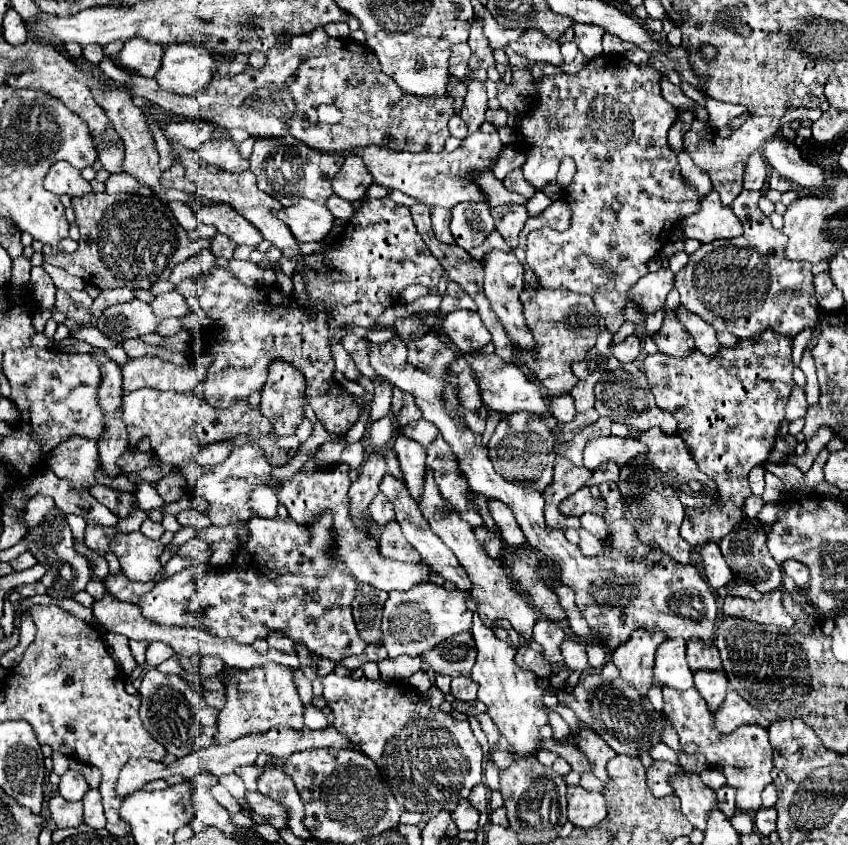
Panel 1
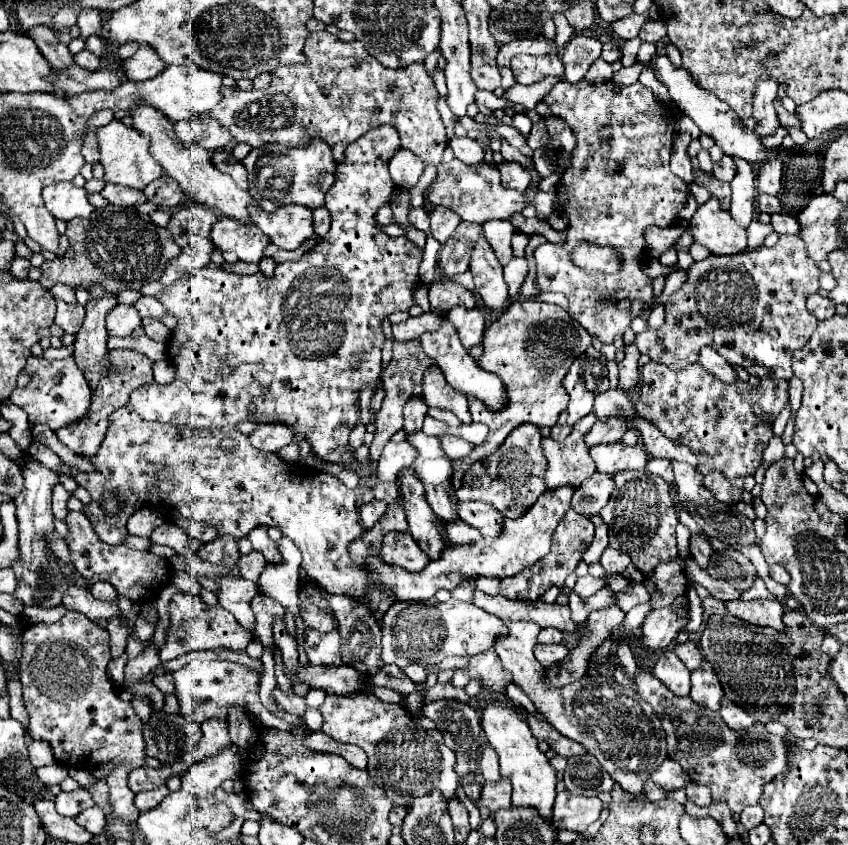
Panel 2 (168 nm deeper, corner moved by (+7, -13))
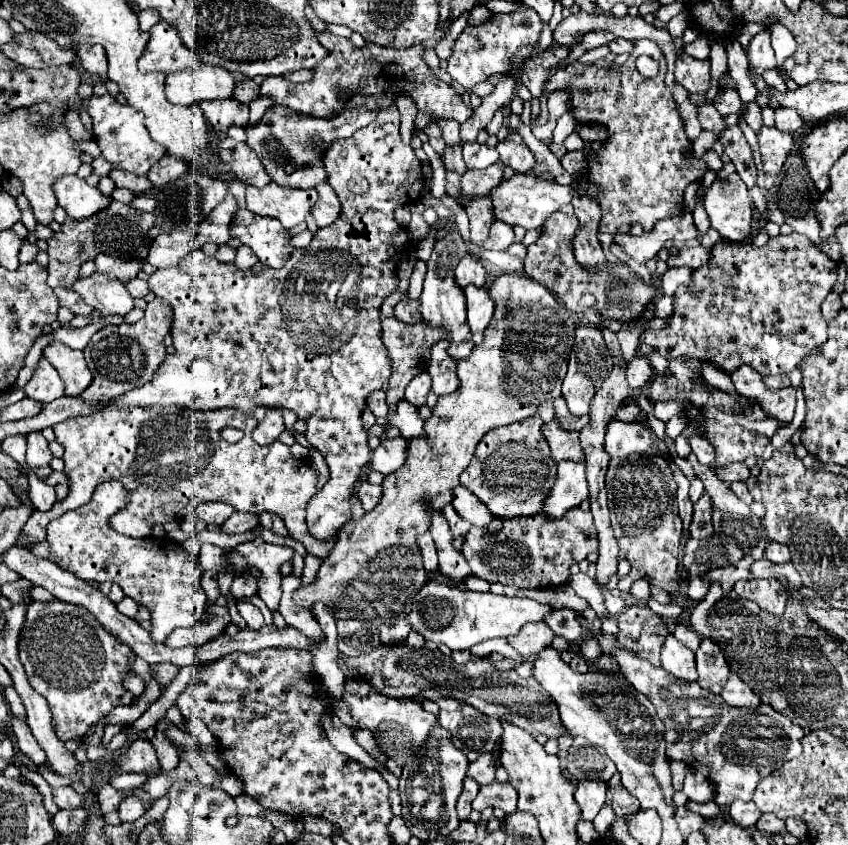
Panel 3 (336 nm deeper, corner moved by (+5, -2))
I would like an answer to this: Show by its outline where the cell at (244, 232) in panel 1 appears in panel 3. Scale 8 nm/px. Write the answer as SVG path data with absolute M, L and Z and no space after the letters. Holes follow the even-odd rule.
M240 209L234 215L230 233L248 245L258 255L258 259L272 269L282 269L294 249L288 229L282 229L274 217L262 217L250 213L248 209Z

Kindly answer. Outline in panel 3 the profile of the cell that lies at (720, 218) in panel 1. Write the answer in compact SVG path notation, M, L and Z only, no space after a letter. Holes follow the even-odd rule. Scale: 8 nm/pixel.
M738 173L714 181L704 195L704 207L724 239L740 243L752 235L752 199Z

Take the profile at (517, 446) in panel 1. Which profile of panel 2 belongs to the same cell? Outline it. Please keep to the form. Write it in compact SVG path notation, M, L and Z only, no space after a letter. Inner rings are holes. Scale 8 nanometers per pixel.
M520 424L518 428L514 428L514 432L510 432L508 440L504 440L504 444L496 452L492 452L488 456L488 458L498 460L498 468L490 470L488 474L480 474L480 464L486 468L488 458L474 462L474 466L470 468L470 474L462 482L462 488L456 490L456 494L460 492L458 500L462 500L462 502L464 500L488 502L504 518L522 516L546 492L546 484L544 484L546 460L544 460L540 442L542 442L542 432L540 432L538 426L534 426L534 424Z

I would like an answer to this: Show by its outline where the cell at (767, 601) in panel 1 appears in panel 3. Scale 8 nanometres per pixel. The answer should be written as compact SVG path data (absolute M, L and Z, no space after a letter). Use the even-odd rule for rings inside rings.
M750 579L750 581L738 581L734 585L734 591L748 601L758 603L762 609L782 615L788 593L784 585L778 579Z

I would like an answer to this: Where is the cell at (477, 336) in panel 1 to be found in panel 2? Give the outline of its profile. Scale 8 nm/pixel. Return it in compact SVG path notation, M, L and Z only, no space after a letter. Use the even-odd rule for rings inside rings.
M452 308L452 312L448 312L448 322L456 328L464 348L472 348L476 344L482 344L486 318L480 308L472 308L472 310Z

